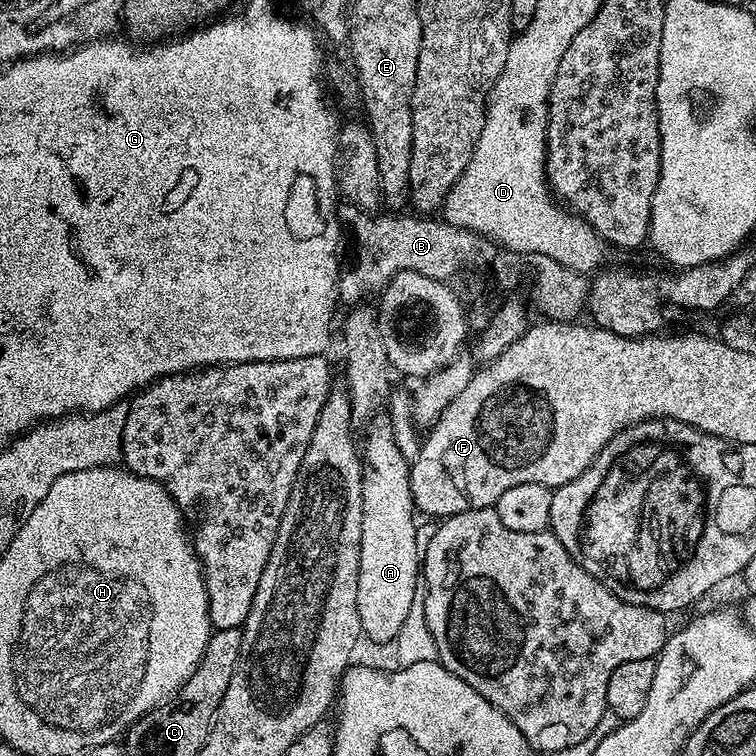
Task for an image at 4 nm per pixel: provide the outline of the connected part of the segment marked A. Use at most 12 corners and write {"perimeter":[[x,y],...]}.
{"perimeter":[[362,436],[360,630],[396,639],[422,580],[412,465]]}

